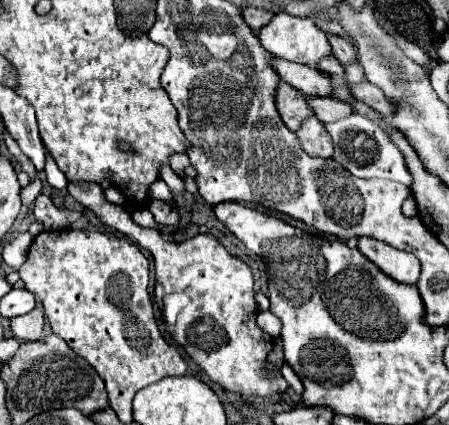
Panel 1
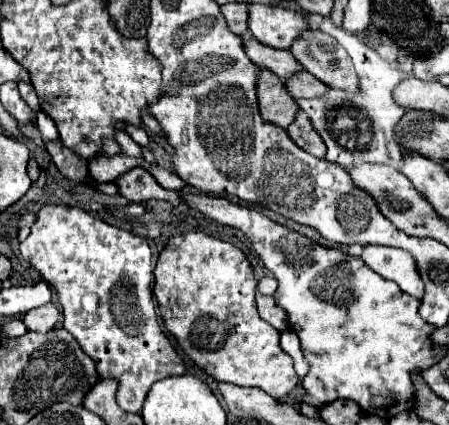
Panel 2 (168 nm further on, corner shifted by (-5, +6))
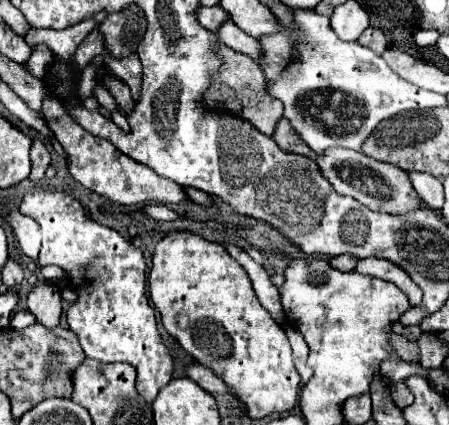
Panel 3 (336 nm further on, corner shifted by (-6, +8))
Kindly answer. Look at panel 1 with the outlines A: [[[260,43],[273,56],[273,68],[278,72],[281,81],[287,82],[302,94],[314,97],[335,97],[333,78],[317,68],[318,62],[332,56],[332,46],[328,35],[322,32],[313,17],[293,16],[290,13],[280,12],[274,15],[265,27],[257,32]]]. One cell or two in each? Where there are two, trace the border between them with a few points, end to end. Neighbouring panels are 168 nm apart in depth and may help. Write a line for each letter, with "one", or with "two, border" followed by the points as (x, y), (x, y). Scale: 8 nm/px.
A: two, border (274, 57), (288, 59), (305, 65), (316, 65)

